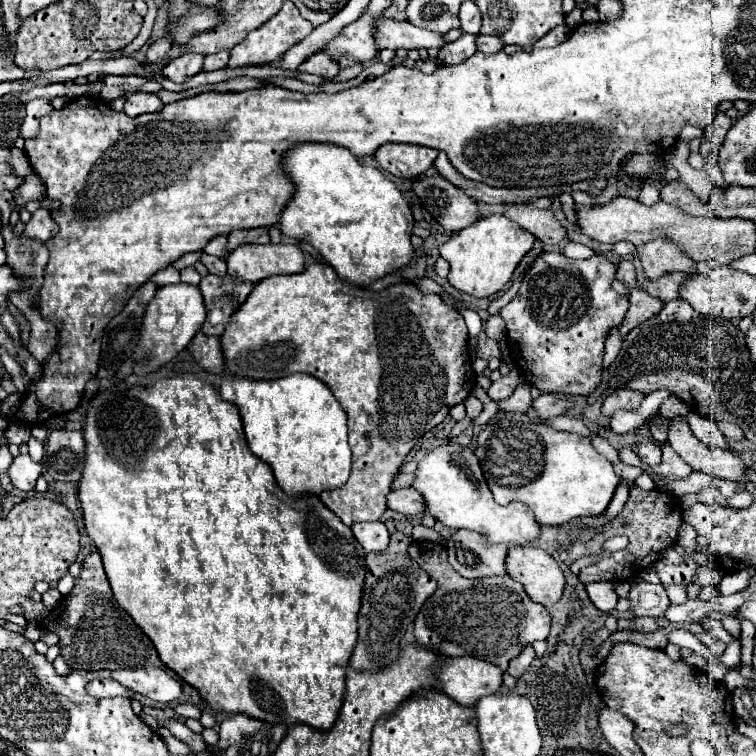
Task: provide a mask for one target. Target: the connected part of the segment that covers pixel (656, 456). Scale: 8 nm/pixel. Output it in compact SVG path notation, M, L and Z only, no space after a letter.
M642 442L640 448L638 448L638 456L642 458L642 462L646 462L650 466L656 466L656 464L660 464L662 448L660 448L658 442Z

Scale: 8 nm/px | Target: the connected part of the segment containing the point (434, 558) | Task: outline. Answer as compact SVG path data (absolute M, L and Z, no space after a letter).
M414 542L408 548L408 554L418 566L428 572L436 582L438 588L436 592L424 602L422 610L418 612L418 618L414 620L414 636L418 644L428 644L428 648L440 648L442 654L446 656L474 656L486 662L492 662L500 666L502 670L508 668L510 660L516 658L526 646L530 646L536 640L546 640L550 632L550 614L544 606L536 604L530 600L530 596L524 592L524 588L512 580L510 576L492 576L484 580L468 580L462 578L450 564L448 564L448 554L444 552L444 546L436 542Z

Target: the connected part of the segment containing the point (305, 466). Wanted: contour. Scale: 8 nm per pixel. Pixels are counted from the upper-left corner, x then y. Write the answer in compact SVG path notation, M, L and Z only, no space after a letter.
M304 372L276 380L250 380L232 374L222 376L220 396L238 406L248 448L272 466L274 478L290 496L340 488L350 474L348 416L332 390L316 376Z

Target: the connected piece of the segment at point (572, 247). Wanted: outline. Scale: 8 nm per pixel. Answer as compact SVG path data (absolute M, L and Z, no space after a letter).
M568 242L568 244L564 246L562 254L564 254L564 256L568 256L568 258L590 258L590 256L594 254L594 250L592 250L592 248L588 248L588 246L582 246L582 244Z

